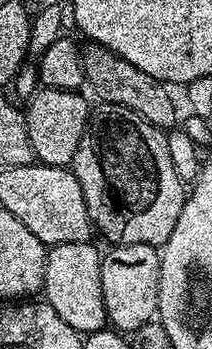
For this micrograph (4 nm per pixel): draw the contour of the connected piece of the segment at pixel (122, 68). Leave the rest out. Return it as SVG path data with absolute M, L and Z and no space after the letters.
M88 42L82 48L83 74L86 86L91 86L90 94L96 95L99 103L112 103L118 107L127 107L137 113L145 121L149 121L160 129L171 129L175 123L175 103L166 86L159 80L149 77L149 73L141 73L137 65L129 65L125 57L117 57L100 43Z

